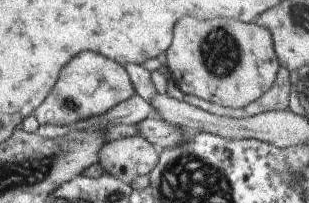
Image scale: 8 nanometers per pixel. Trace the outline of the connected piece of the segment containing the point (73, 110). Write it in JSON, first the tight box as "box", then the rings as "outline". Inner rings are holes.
{"box":[33,53,136,127],"outline":[[[79,53],[65,65],[49,96],[33,111],[39,125],[71,127],[79,121],[101,116],[136,95],[131,79],[119,63],[99,53]]]}

